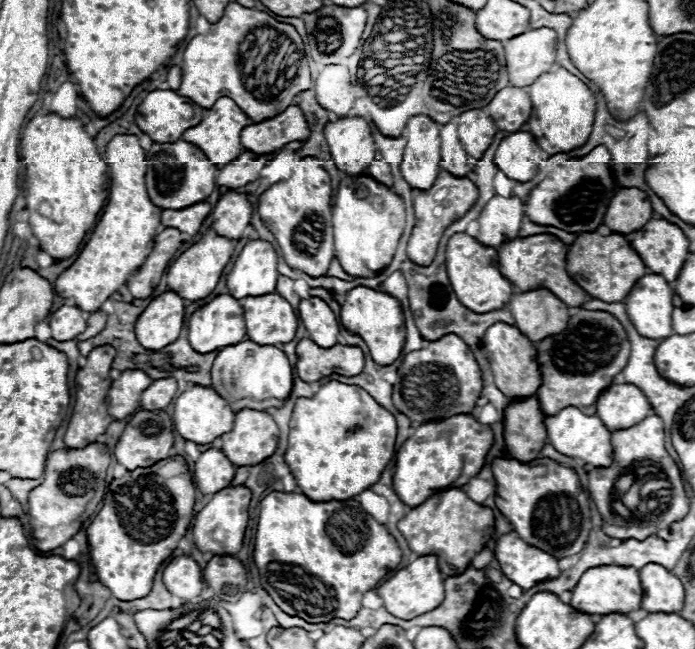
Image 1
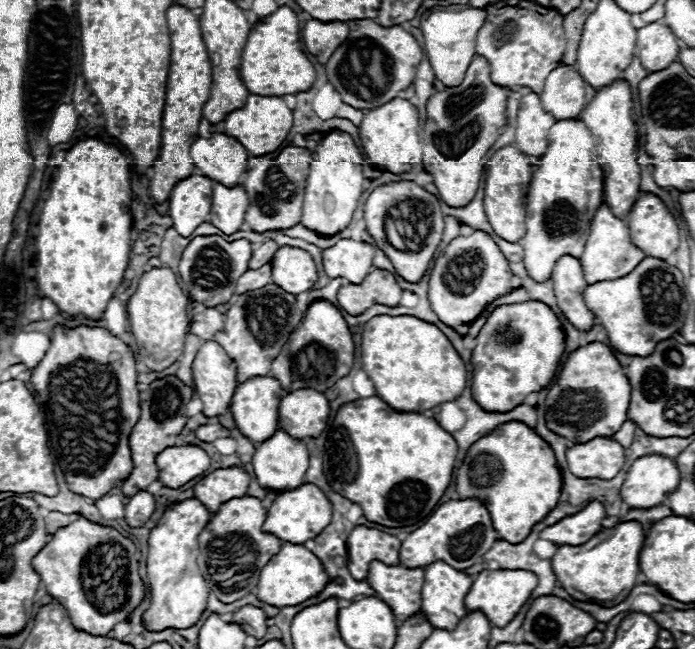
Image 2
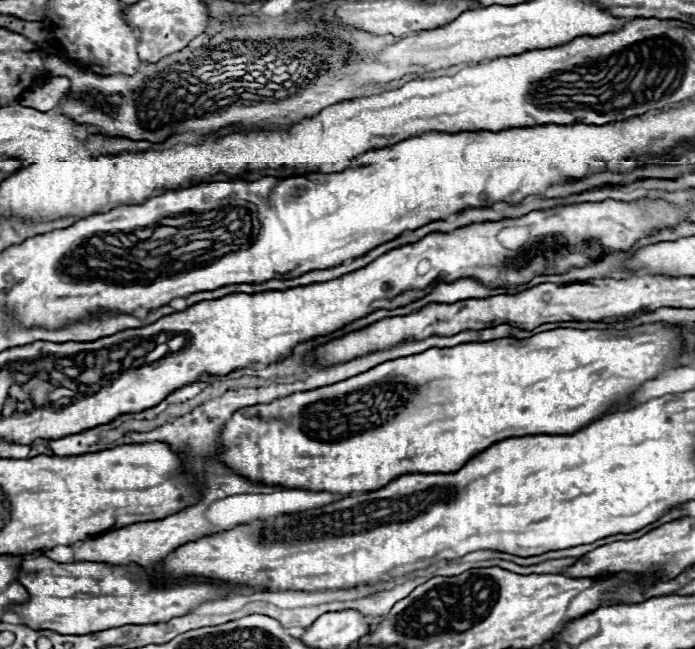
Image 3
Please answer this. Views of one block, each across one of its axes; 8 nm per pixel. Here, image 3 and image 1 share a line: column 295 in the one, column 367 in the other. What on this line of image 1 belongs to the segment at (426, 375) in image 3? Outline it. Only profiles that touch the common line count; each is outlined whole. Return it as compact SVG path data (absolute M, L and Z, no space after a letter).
M332 380L312 398L296 400L284 460L302 494L312 502L348 500L378 482L394 456L396 432L396 418L366 390Z

